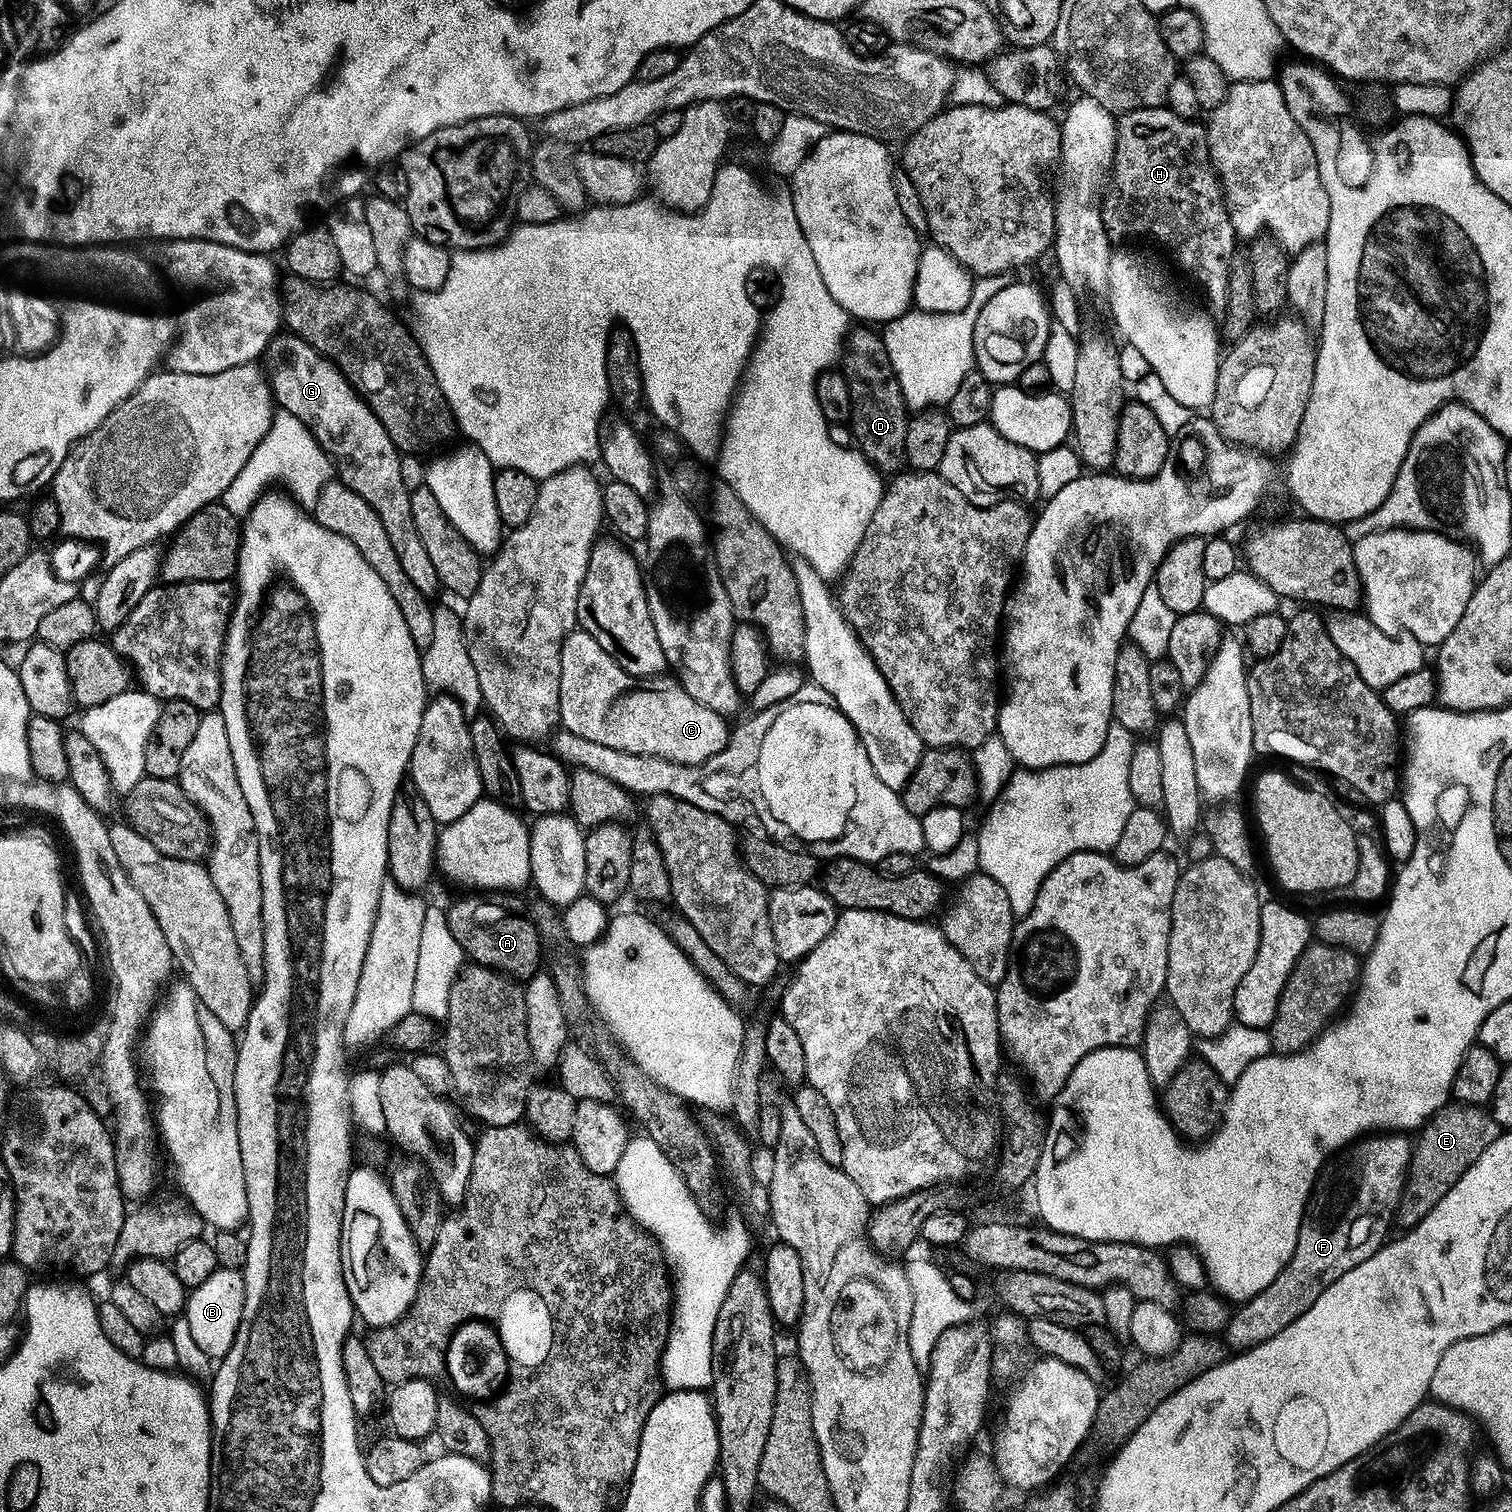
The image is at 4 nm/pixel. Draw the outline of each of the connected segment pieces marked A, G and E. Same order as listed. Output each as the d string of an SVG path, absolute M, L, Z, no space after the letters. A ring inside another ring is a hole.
M460 900L447 907L445 916L450 934L454 935L454 940L458 942L469 961L495 968L518 982L526 982L541 969L544 944L529 915L505 914L505 910L498 904Z
M280 334L272 340L270 355L277 366L270 372L270 387L281 409L294 414L308 428L310 434L320 444L322 451L335 462L334 472L341 484L354 490L382 518L382 527L386 529L386 538L406 570L406 578L418 586L425 598L432 598L442 585L438 570L434 570L422 538L414 526L410 514L411 491L402 482L401 451L386 434L386 426L370 410L367 402L352 388L352 383L342 375L318 350L310 347L301 336Z
M1454 1104L1450 1107L1447 1107L1446 1109L1443 1109L1442 1111L1435 1114L1431 1120L1429 1120L1424 1127L1419 1131L1419 1138L1415 1139L1414 1145L1412 1147L1412 1156L1411 1156L1411 1162L1408 1164L1408 1175L1406 1177L1406 1181L1404 1183L1404 1190L1403 1194L1400 1196L1400 1206L1396 1209L1395 1214L1395 1221L1397 1223L1403 1225L1403 1229L1409 1229L1412 1228L1414 1225L1416 1225L1418 1222L1422 1220L1450 1192L1450 1187L1453 1186L1455 1182L1458 1182L1458 1178L1462 1176L1474 1164L1474 1162L1478 1162L1478 1158L1482 1156L1486 1152L1486 1149L1488 1146L1490 1146L1491 1143L1495 1142L1497 1138L1500 1137L1500 1133L1502 1131L1502 1125L1499 1120L1495 1119L1493 1113L1490 1113L1485 1107L1479 1106L1479 1105L1461 1105L1461 1104Z

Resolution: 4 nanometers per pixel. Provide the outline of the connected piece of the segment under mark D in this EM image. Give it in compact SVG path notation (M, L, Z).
M872 326L856 327L844 337L842 355L838 360L850 390L850 427L852 436L856 439L854 444L872 463L873 468L884 474L894 474L906 464L904 447L910 409L904 402L900 384L892 374L890 354L884 345L883 335Z

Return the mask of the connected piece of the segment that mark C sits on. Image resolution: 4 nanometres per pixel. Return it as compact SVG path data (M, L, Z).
M573 630L568 634L566 651L560 658L560 687L559 723L565 729L579 732L618 751L698 765L722 751L731 734L727 717L692 698L673 675L661 674L650 681L637 682L606 654L606 650L602 650L602 646L598 646L590 633L583 630Z

